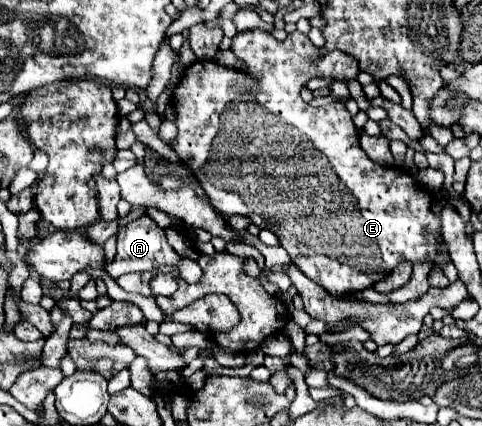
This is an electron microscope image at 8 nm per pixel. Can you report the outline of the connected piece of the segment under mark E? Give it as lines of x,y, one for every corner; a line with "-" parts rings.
252,29
252,31
244,31
244,33
238,33
234,39
232,39
232,53
236,57
244,57
244,73
240,73
238,69
230,69
230,67
222,67
222,65
216,65
214,61
196,61
194,65
190,65
184,75
182,75
182,81
178,83
178,87
174,89
174,109
178,113
178,121
176,121
176,127
178,127
178,139
174,141
172,149
180,155
180,159
184,159
194,175
198,177
202,189
206,191
212,207
224,215
246,215
252,219
254,225
258,225
260,229
268,229
272,233
278,235
280,239
280,245
288,251
290,259
298,265
298,269
312,281
316,281
320,287
328,289
328,293
332,293
334,297
346,297
346,295
354,295
354,293
360,293
364,291
366,287
372,287
374,283
378,283
380,279
388,277
392,273
392,269
398,267
398,263
402,261
408,261
412,265
418,265
418,263
430,263
432,269
440,269
444,267
446,263
450,263
450,257
448,257
448,247
444,245
444,239
438,239
436,237
436,231
440,231
440,219
434,215
432,211
432,193
428,189
424,189
420,183
416,183
416,179
410,175
410,173
404,173
400,171
400,167
386,167
386,165
378,165
374,163
372,159
366,157
366,153
360,149
360,143
358,143
358,135
356,135
356,127
352,123
352,117
350,113
346,111
344,103
340,101
334,101
334,103
328,103
328,105
322,105
322,107
312,107
310,103
302,101
300,97
300,91
302,87
312,79
312,77
320,77
320,79
332,79
332,81
342,81
342,83
348,83
352,79
358,79
358,73
360,73
360,67
356,65
356,59
354,57
348,57
348,53
340,53
338,49
334,51
328,51
328,53
322,53
322,49
314,47
310,43
310,39
298,31
290,33
286,37
286,41
276,41
270,33
264,33
260,29

